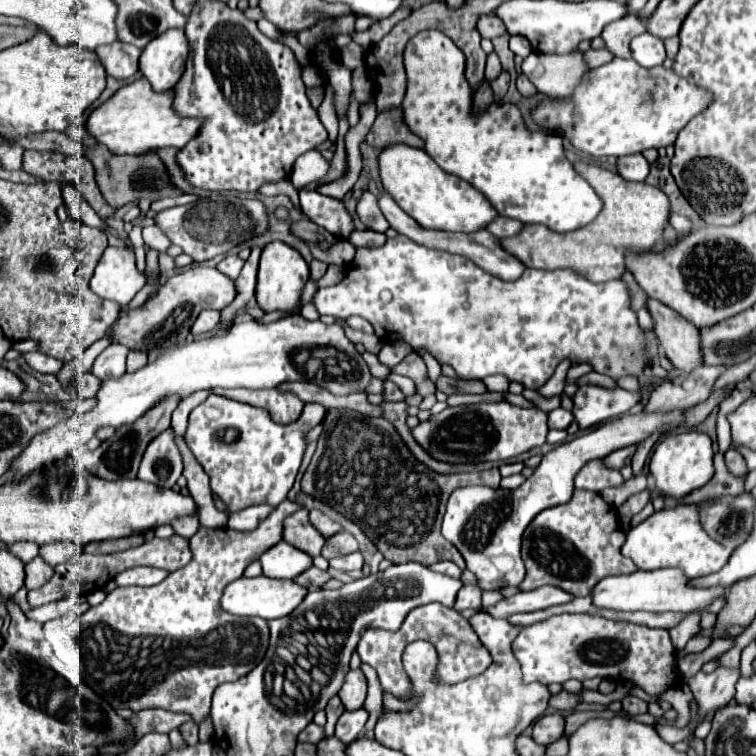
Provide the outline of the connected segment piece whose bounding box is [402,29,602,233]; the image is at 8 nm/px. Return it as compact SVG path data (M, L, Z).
M422 31L410 39L404 51L404 67L408 75L408 89L404 97L404 119L418 137L424 139L424 151L450 175L456 175L478 189L502 217L518 219L524 225L546 225L556 233L576 231L592 223L602 211L602 199L590 183L576 173L574 165L564 153L562 139L544 131L528 131L516 105L492 103L488 111L478 117L470 115L472 89L464 77L464 55L442 31Z

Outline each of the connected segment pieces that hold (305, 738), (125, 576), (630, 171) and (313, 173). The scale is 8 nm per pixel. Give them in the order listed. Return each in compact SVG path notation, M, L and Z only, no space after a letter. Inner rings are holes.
M310 723L300 735L298 735L298 741L300 743L318 743L322 741L326 735L324 735L324 727L316 725L316 723Z
M132 567L132 569L126 569L126 571L118 573L114 577L114 581L118 585L142 585L142 587L150 587L150 585L158 585L166 577L168 577L168 571L164 571L164 569Z
M640 153L622 157L622 159L618 159L618 173L626 181L644 181L650 173L650 163Z
M312 150L303 153L296 159L292 169L292 185L296 189L304 189L312 181L320 181L328 173L329 163L322 156L321 152Z

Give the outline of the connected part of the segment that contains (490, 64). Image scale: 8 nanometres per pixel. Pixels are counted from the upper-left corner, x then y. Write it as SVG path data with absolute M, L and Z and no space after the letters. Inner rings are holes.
M490 53L488 59L486 59L486 81L494 81L494 79L498 79L500 73L502 73L500 59L498 59L496 53Z

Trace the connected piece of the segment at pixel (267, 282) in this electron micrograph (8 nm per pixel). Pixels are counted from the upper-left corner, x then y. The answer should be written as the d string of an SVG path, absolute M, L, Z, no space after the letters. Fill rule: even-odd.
M270 241L264 249L262 249L262 257L260 257L260 269L258 269L258 285L256 285L256 299L258 305L270 313L270 311L290 311L298 305L300 301L300 293L302 287L308 279L310 271L308 271L308 263L304 261L304 257L300 255L300 251L296 251L294 247L290 247L284 241Z

